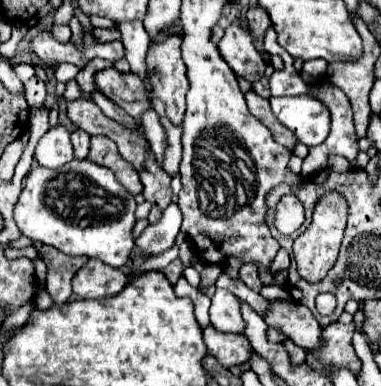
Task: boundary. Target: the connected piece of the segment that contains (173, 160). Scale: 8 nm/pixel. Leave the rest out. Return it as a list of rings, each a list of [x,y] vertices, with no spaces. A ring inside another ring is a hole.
[[[161,118],[161,126],[167,136],[167,148],[163,152],[163,170],[171,176],[179,172],[179,162],[181,162],[181,126],[171,124],[171,120]]]

